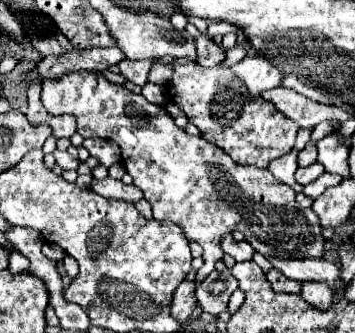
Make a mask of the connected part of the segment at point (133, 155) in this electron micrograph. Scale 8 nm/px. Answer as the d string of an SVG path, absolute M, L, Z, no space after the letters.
M70 73L58 81L46 79L42 81L42 105L50 115L74 115L78 123L78 133L88 137L102 137L118 143L124 159L124 167L128 175L134 179L134 185L144 193L144 199L152 205L156 221L170 221L176 223L186 239L196 241L204 253L204 265L196 275L196 281L202 281L212 269L214 263L222 259L220 241L226 233L240 231L244 233L246 241L266 257L282 257L282 259L322 259L324 257L324 237L318 215L312 209L302 209L296 199L294 191L276 181L268 169L246 167L238 165L226 155L220 147L208 143L202 137L190 137L184 129L180 129L170 113L162 105L148 103L142 95L124 89L122 85L114 85L102 75L94 73Z

